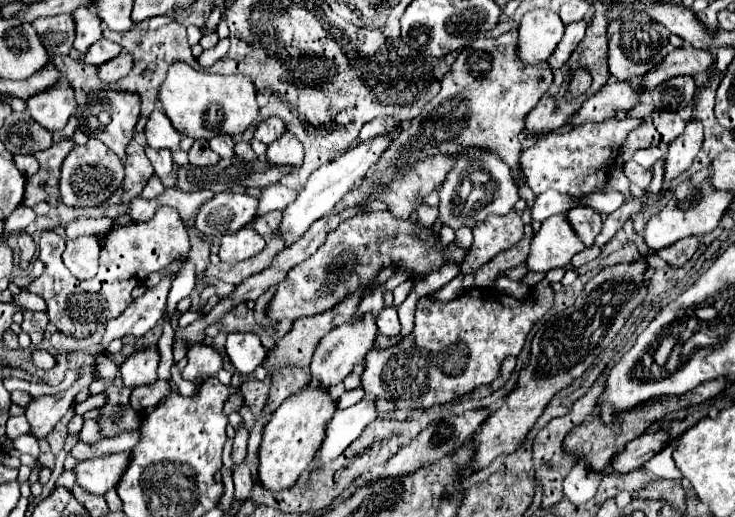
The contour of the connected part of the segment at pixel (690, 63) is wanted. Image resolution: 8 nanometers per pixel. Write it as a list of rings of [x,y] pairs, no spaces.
[[[680,47],[674,49],[666,55],[664,61],[660,61],[650,73],[646,73],[640,79],[640,89],[642,91],[652,91],[656,85],[662,81],[668,81],[670,77],[676,75],[698,75],[706,71],[706,65],[714,61],[714,55],[702,49],[692,49],[692,47]]]

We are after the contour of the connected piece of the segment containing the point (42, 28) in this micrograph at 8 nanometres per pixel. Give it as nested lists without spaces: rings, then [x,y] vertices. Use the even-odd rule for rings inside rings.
[[[54,15],[54,17],[38,17],[32,23],[42,37],[46,49],[52,55],[66,55],[72,49],[76,25],[70,15]]]

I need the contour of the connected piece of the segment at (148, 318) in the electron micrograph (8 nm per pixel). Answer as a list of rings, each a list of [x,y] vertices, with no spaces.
[[[164,277],[156,287],[148,289],[142,297],[130,305],[120,317],[106,323],[106,331],[102,337],[102,347],[106,349],[110,341],[122,339],[126,335],[142,337],[146,331],[150,331],[166,313],[166,297],[170,291],[172,277]]]

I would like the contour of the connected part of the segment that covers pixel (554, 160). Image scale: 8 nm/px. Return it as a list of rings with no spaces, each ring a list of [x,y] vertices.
[[[611,117],[602,122],[586,122],[572,128],[569,132],[556,133],[542,137],[538,143],[522,151],[520,169],[526,177],[526,183],[534,195],[554,189],[558,193],[568,193],[570,197],[582,199],[584,195],[598,193],[606,187],[606,175],[610,165],[616,161],[626,137],[632,129],[642,123],[640,117],[617,119]]]

